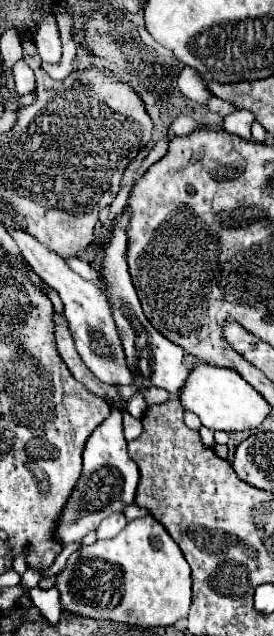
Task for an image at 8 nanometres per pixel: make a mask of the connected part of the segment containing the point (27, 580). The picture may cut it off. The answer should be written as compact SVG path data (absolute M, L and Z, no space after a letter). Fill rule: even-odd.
M27 568L27 572L23 574L21 582L25 584L27 590L31 590L31 588L35 588L35 586L41 582L41 578L43 578L43 572L41 572L41 570L31 570L31 568Z

